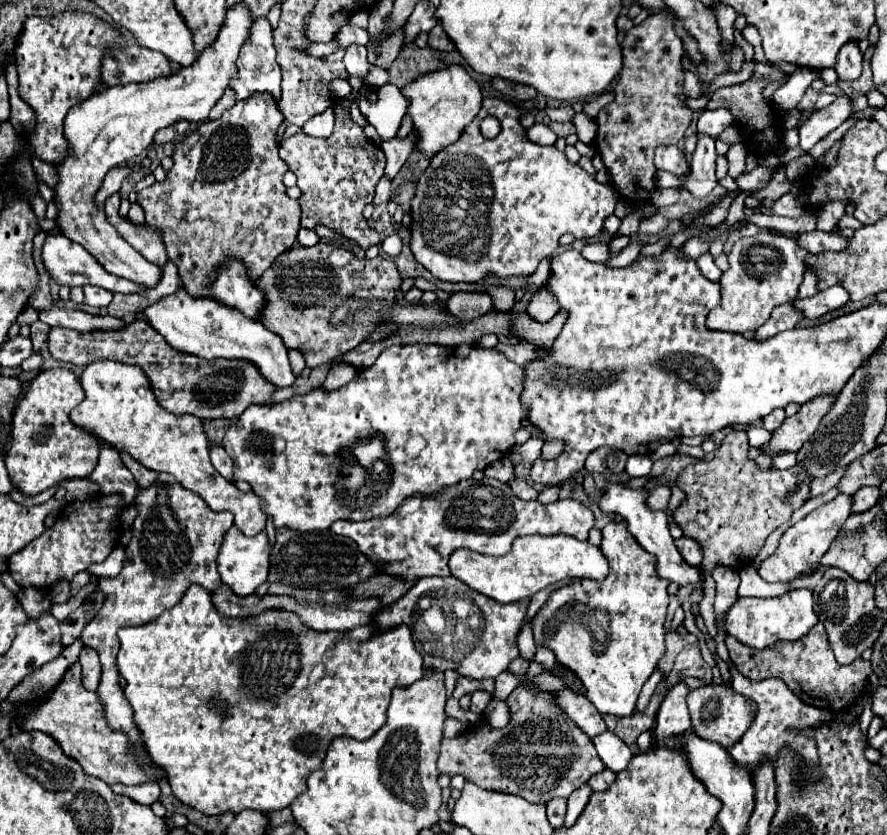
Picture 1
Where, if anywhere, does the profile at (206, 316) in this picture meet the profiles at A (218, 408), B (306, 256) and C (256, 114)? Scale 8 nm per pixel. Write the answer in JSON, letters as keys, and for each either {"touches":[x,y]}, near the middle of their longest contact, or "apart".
{"A":{"touches":[211,359]},"B":{"touches":[275,333]},"C":{"touches":[191,294]}}

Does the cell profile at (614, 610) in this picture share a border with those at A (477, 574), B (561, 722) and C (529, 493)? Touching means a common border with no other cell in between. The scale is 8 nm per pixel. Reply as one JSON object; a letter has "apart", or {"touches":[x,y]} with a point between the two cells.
{"A":{"touches":[607,570]},"B":"apart","C":"apart"}

